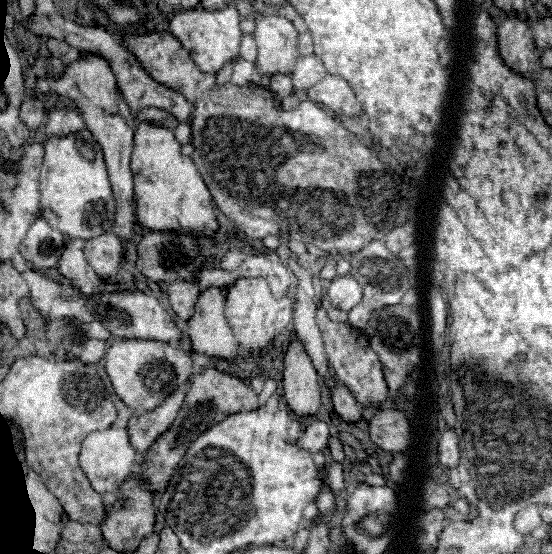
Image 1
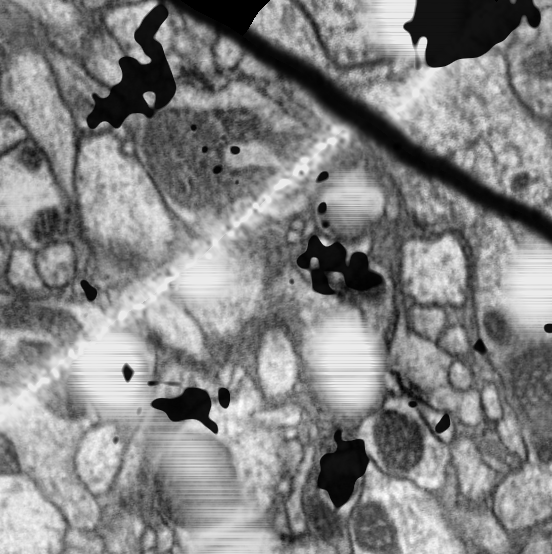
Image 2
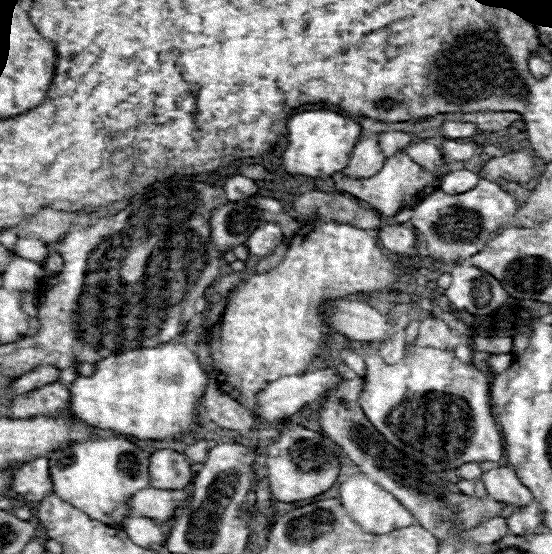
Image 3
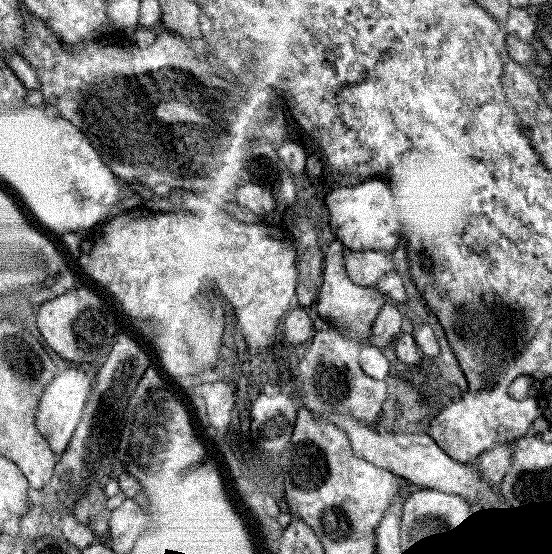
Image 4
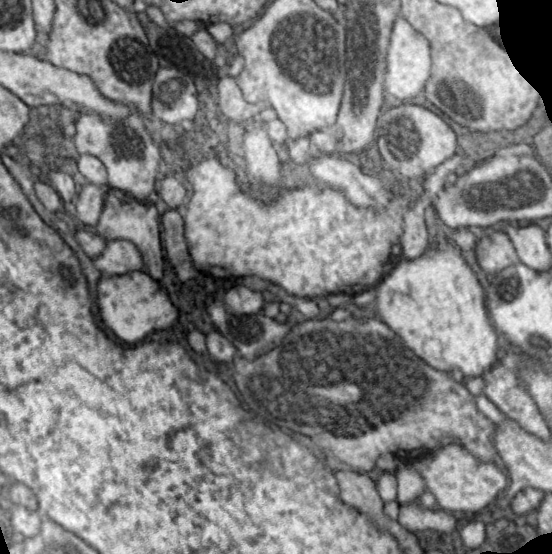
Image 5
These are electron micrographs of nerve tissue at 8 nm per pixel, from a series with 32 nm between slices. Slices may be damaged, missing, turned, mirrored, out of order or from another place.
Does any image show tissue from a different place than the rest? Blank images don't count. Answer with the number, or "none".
none

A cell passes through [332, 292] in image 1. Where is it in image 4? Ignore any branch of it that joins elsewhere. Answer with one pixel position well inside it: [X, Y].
[255, 198]

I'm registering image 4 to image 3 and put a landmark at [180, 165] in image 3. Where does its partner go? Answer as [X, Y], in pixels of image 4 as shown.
[292, 92]

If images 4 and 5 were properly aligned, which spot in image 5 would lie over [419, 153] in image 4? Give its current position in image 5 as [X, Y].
[98, 375]

